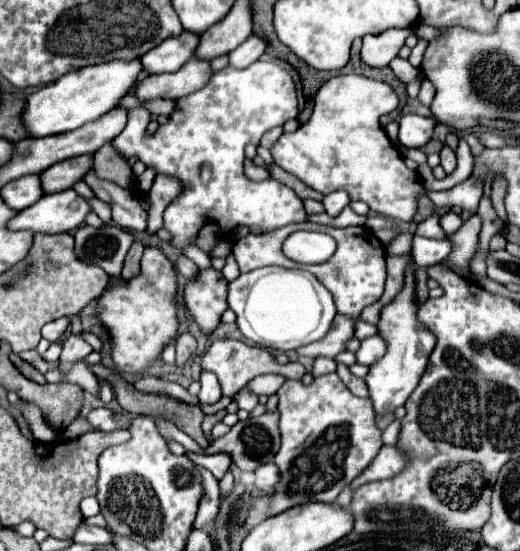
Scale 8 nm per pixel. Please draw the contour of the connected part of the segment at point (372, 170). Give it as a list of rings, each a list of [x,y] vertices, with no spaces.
[[[357,74],[333,76],[319,88],[319,92],[315,96],[315,108],[313,108],[313,114],[311,114],[309,122],[299,126],[291,134],[283,134],[275,142],[275,146],[271,148],[271,154],[283,170],[295,174],[299,180],[303,180],[307,186],[319,190],[321,194],[331,194],[335,190],[345,190],[351,196],[351,200],[367,202],[373,212],[377,212],[385,218],[395,218],[395,220],[409,222],[413,218],[415,210],[417,210],[417,194],[427,194],[431,201],[438,206],[459,206],[461,210],[467,210],[467,212],[475,214],[477,206],[479,206],[479,200],[483,196],[483,186],[477,180],[467,178],[465,182],[453,186],[451,191],[425,192],[419,174],[405,166],[403,158],[399,156],[399,150],[391,144],[389,136],[385,134],[385,130],[379,124],[379,116],[393,112],[397,106],[399,106],[399,96],[385,82],[365,78],[365,76],[357,76]]]

